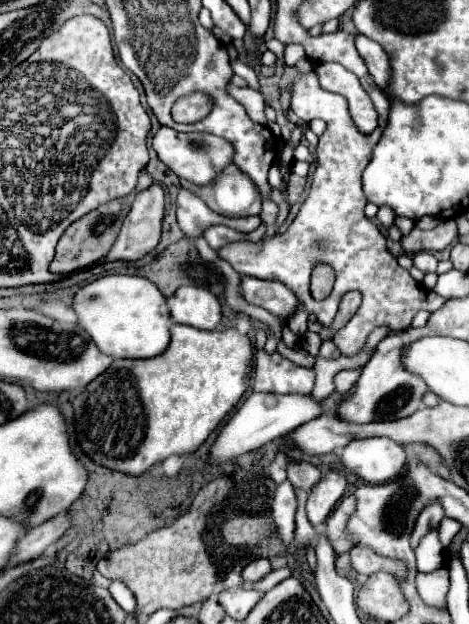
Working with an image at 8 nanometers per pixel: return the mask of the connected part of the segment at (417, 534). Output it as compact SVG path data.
M430 504L422 510L422 514L416 520L414 532L412 532L412 548L418 546L418 540L422 540L422 536L426 536L426 532L430 532L430 528L438 528L440 520L444 518L444 508L440 504Z

